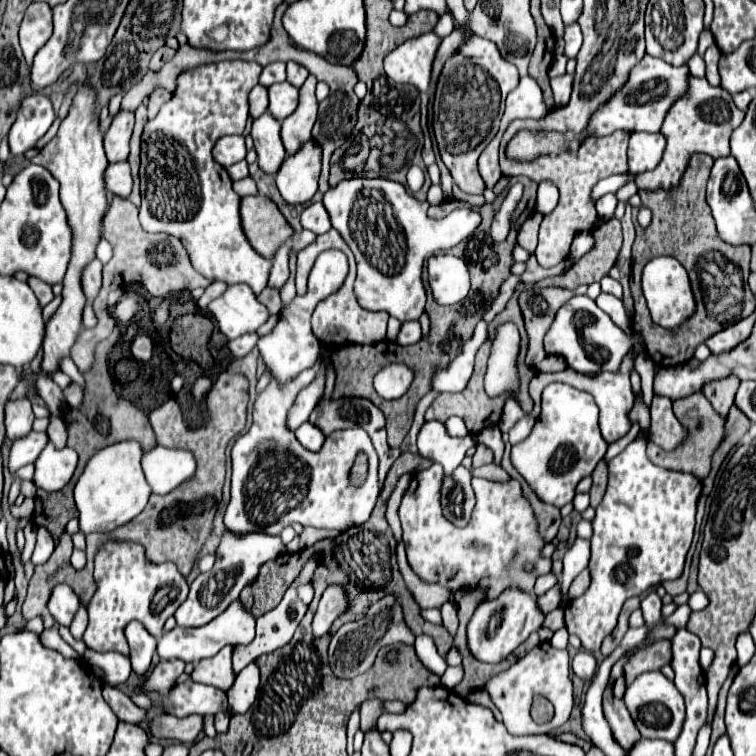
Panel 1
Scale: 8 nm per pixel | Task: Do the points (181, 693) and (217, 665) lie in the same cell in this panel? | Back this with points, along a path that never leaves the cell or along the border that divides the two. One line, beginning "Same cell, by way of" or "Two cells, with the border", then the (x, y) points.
Two cells, with the border (191, 678), (192, 680), (198, 681), (199, 683), (215, 686), (216, 688), (221, 688), (222, 690), (226, 691)

